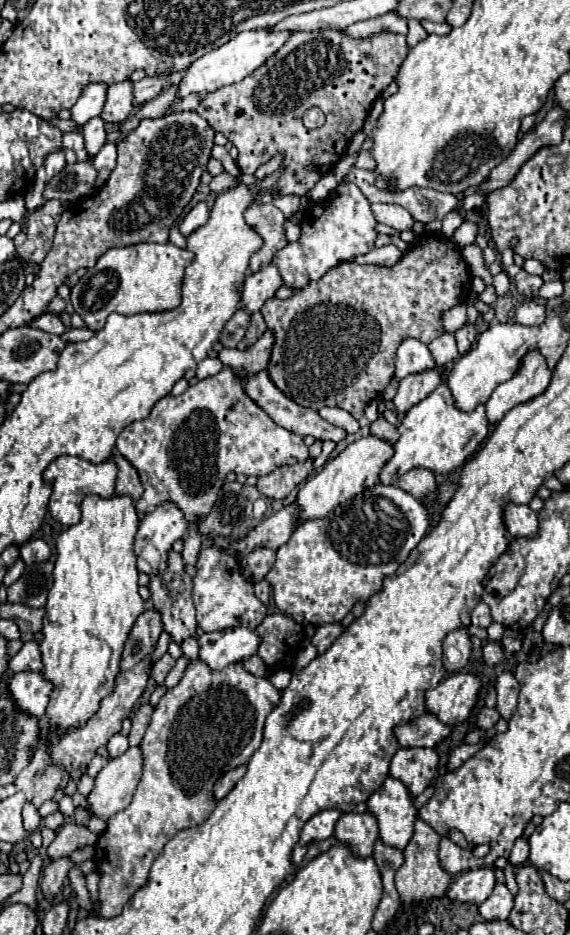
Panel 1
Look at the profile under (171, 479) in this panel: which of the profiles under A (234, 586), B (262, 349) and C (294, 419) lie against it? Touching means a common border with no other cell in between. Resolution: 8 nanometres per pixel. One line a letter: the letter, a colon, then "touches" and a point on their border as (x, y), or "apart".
A: apart
B: touches (233, 370)
C: touches (266, 412)

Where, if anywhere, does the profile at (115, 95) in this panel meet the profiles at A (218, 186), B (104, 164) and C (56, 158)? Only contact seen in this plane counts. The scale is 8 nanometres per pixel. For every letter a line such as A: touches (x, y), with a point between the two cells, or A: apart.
A: apart
B: apart
C: apart

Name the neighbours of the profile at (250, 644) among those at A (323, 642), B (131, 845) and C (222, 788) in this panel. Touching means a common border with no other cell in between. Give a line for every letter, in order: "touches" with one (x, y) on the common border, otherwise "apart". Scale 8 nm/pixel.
A: apart
B: touches (215, 669)
C: apart

